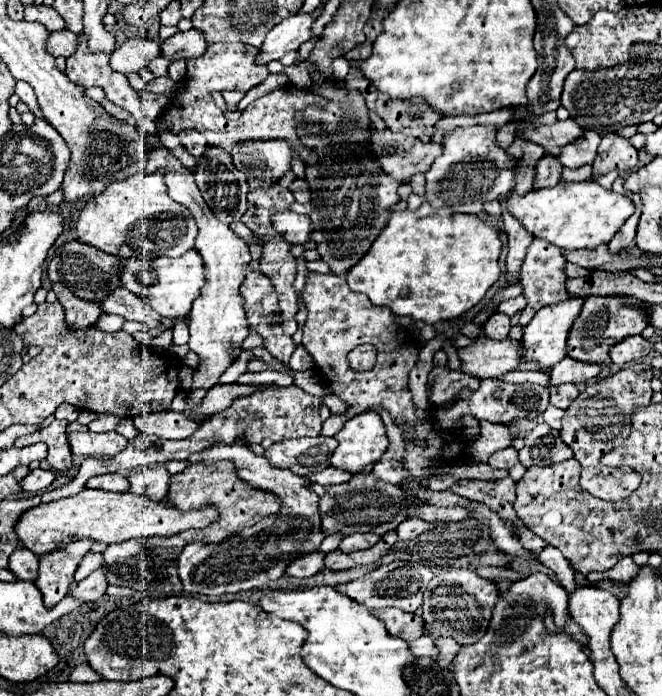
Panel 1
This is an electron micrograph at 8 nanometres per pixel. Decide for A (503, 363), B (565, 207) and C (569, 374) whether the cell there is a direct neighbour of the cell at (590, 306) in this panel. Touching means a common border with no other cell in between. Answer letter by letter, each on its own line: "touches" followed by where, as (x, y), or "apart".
A: apart
B: apart
C: touches (585, 362)

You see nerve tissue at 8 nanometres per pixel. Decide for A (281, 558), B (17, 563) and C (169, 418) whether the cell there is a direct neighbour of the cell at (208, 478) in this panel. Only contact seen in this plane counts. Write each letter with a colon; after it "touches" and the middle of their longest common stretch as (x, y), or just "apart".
A: touches (236, 470)
B: apart
C: apart

